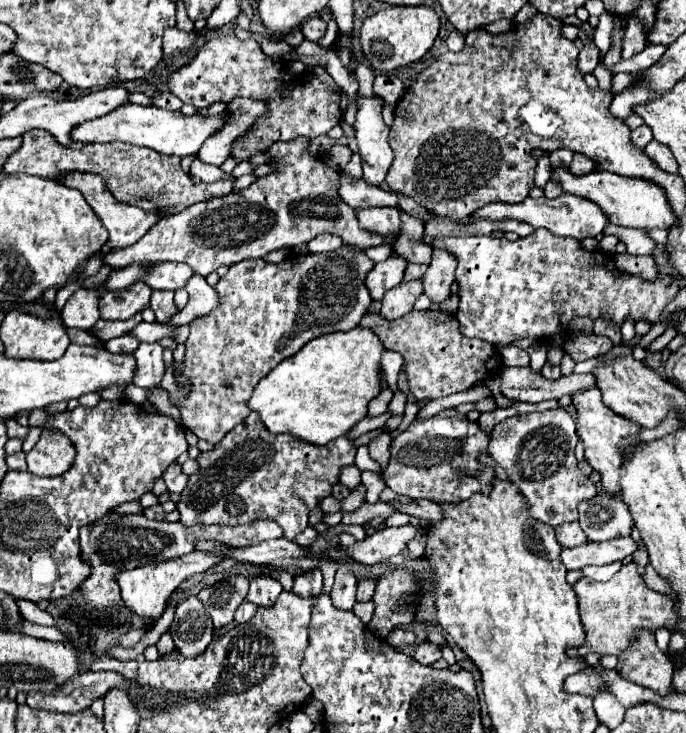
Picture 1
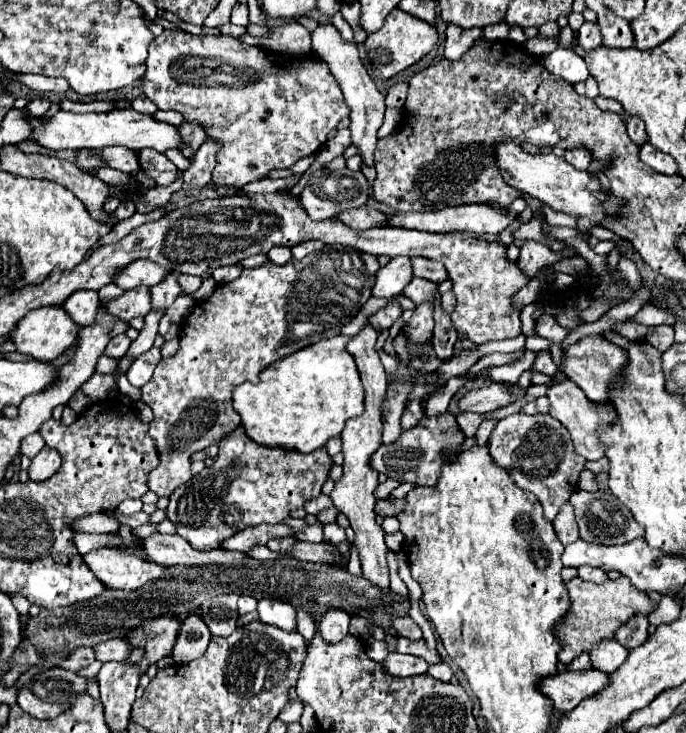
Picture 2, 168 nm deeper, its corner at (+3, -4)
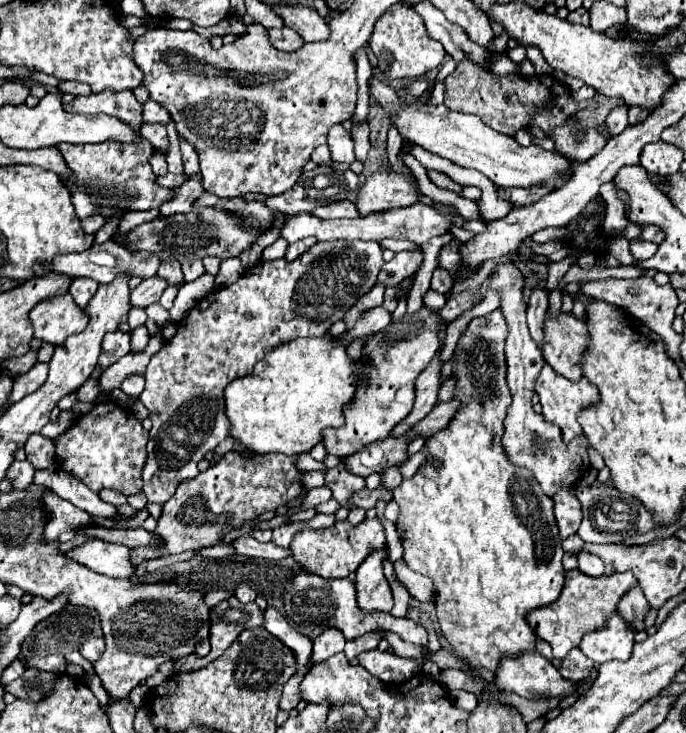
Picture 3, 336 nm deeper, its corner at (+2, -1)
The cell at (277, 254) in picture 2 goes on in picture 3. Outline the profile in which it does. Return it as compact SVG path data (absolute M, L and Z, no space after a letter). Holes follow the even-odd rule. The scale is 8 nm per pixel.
M280 237L276 243L272 243L270 247L266 247L266 249L262 251L262 259L280 259L280 257L284 257L286 249L288 249L288 241L284 241L284 239Z

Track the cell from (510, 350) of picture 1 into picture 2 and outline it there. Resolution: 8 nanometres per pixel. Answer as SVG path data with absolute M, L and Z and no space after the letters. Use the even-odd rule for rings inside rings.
M533 372L533 384L547 384L547 398L549 398L549 414L559 420L571 434L571 440L573 440L573 448L575 448L575 454L581 454L583 458L587 460L599 460L603 458L603 448L597 444L595 440L595 432L601 424L607 424L609 420L617 420L617 414L611 408L593 408L593 402L587 400L585 392L581 392L581 388L577 388L577 384L573 384L571 380L553 380L551 376L545 376L545 374L539 374L539 372Z

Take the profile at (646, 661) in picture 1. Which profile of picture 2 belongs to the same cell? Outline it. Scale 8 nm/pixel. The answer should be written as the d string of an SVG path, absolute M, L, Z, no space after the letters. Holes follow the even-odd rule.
M637 614L633 616L633 620L627 620L627 624L623 624L617 632L615 638L625 646L625 648L635 648L641 646L649 634L647 634L647 614Z

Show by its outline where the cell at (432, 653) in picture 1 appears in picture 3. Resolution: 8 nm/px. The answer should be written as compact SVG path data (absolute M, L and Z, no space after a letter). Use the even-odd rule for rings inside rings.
M372 649L372 651L360 653L358 659L360 659L362 667L366 667L374 677L380 677L386 683L408 681L412 675L416 675L420 671L418 661L400 657L392 651Z

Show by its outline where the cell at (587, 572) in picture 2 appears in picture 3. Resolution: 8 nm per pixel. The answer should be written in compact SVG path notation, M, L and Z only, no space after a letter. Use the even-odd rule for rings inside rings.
M580 553L578 555L578 569L588 575L588 577L600 577L604 573L604 563L600 557L588 555L588 553Z

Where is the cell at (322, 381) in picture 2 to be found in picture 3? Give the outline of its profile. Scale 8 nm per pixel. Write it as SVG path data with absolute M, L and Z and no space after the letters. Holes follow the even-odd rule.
M330 333L324 335L324 337L318 337L318 339L292 339L288 343L282 343L274 349L274 353L268 353L262 361L258 361L258 365L254 365L252 373L246 375L246 377L240 377L238 381L232 381L228 387L226 387L226 413L230 417L230 423L232 423L232 429L230 429L230 435L234 439L238 439L246 449L254 451L254 453L284 453L284 455L300 455L300 453L308 453L318 441L322 441L322 431L328 429L328 427L342 427L344 425L344 407L348 403L352 403L354 399L354 391L356 391L356 385L358 385L358 377L354 375L354 361L348 357L346 353L346 347L342 345L342 341L336 341L336 337L332 337Z

